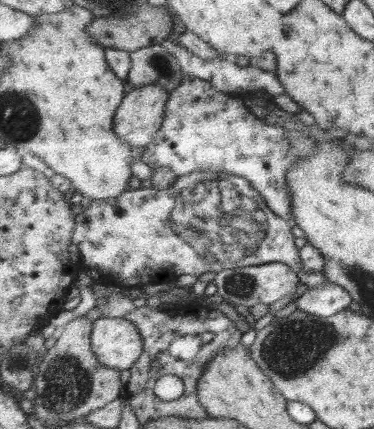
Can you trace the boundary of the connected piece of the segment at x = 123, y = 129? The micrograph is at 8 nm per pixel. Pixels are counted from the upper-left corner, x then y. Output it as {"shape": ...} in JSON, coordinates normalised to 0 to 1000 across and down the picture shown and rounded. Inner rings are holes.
{"shape":[[[388,198],[342,214],[307,268],[316,322],[358,347],[390,347],[436,296],[455,224],[425,198]]]}

